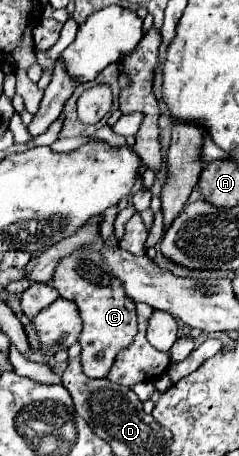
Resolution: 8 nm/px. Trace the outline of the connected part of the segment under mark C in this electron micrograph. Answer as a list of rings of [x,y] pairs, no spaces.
[[[84,248],[68,258],[60,258],[52,276],[52,288],[58,288],[62,298],[72,300],[78,306],[82,318],[78,342],[82,346],[80,360],[84,374],[88,378],[104,378],[110,372],[116,354],[126,348],[138,332],[136,302],[124,294],[124,286],[120,286],[120,280],[112,274],[112,270],[108,270],[98,248]]]

